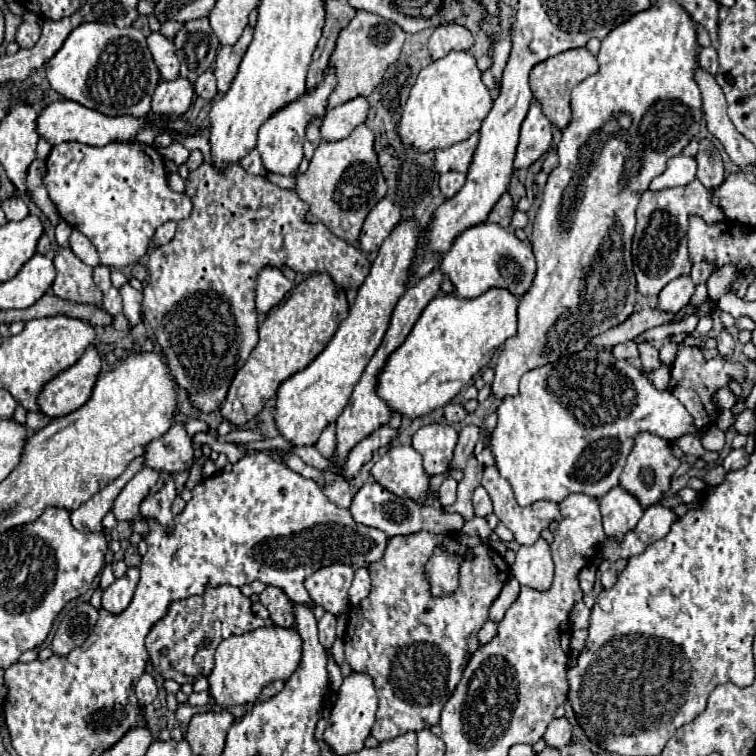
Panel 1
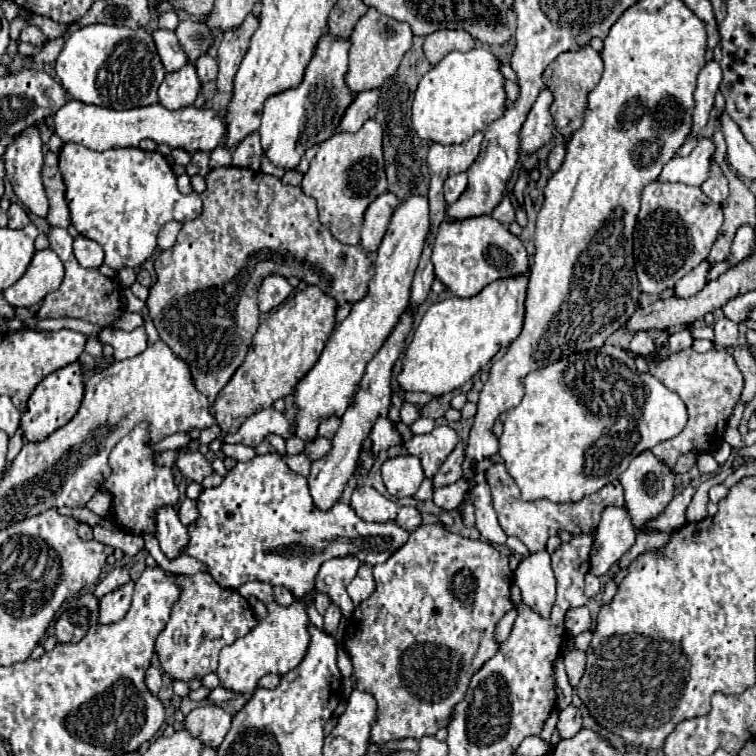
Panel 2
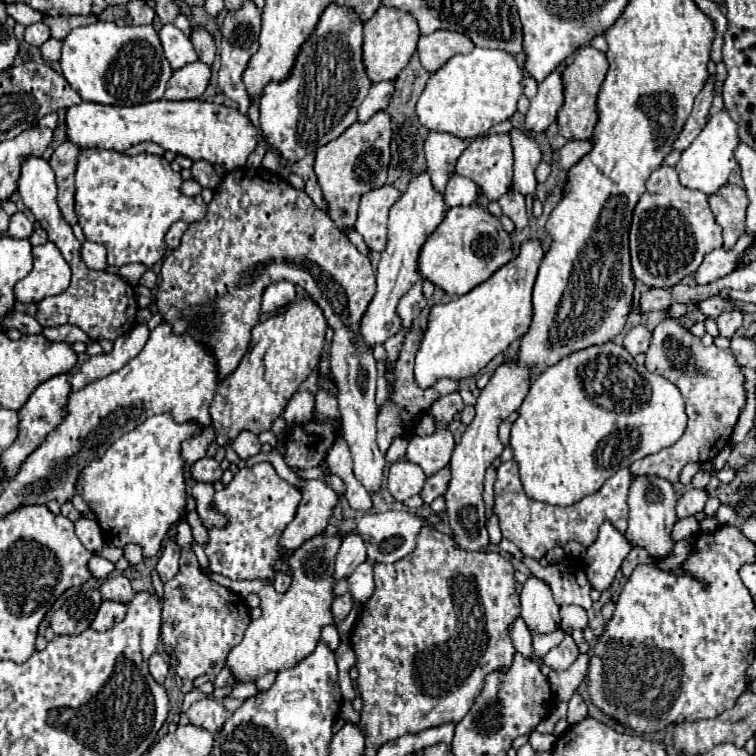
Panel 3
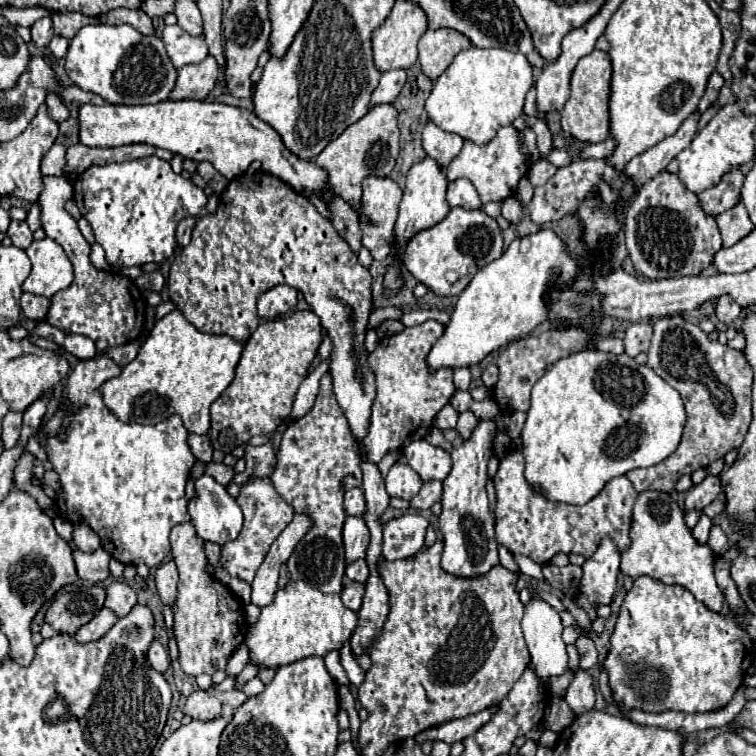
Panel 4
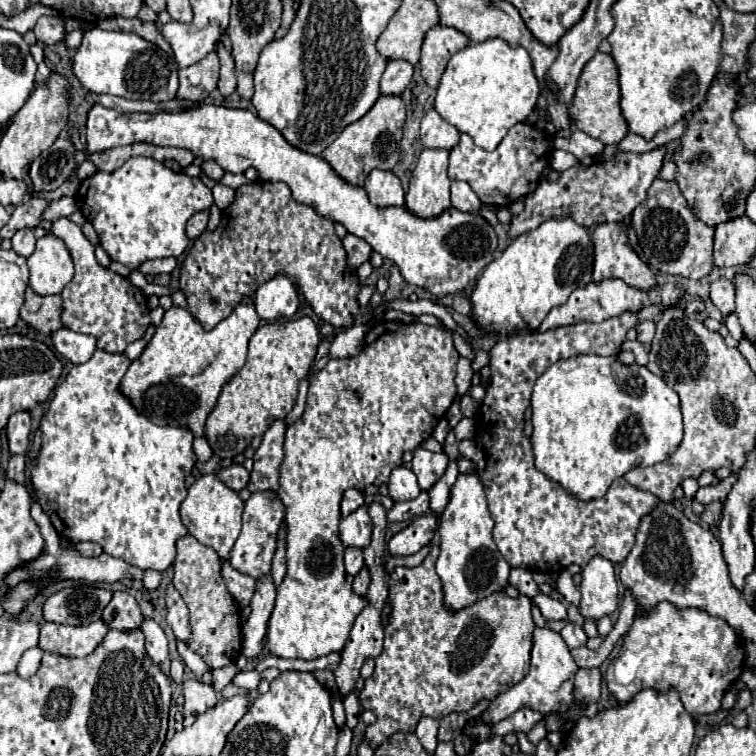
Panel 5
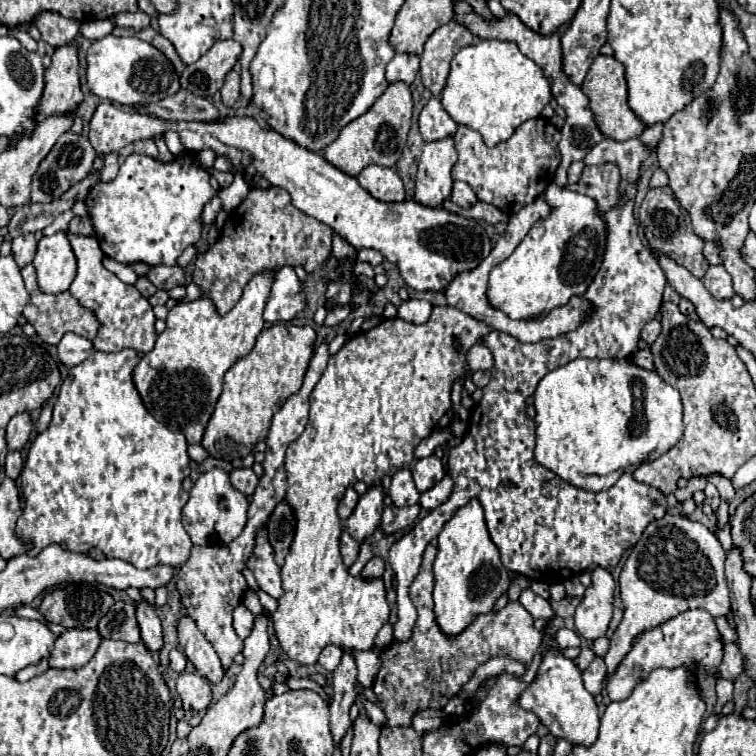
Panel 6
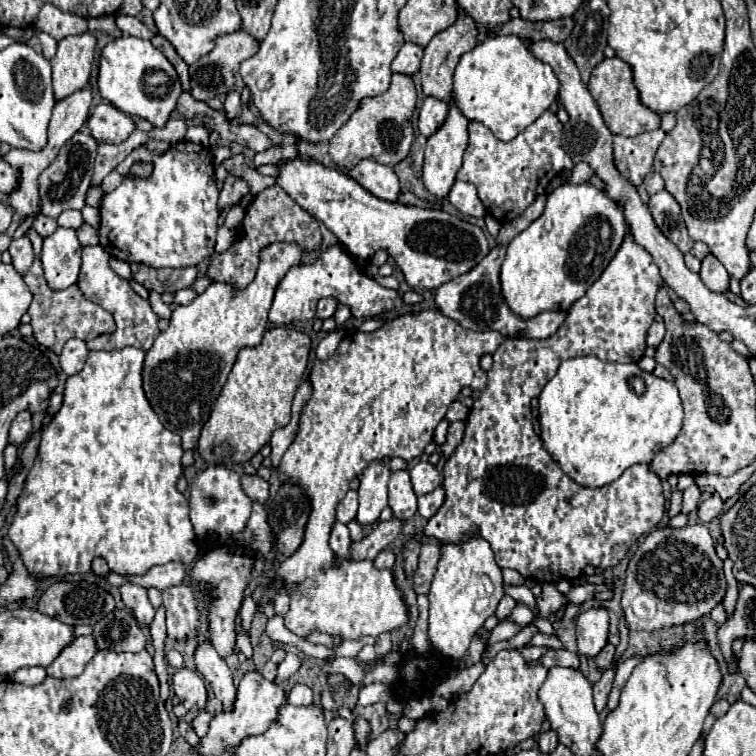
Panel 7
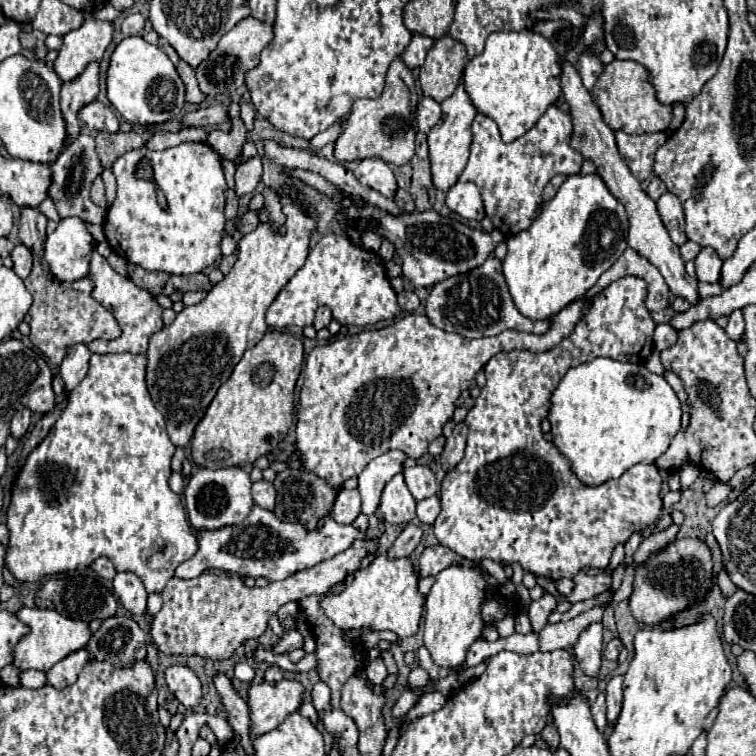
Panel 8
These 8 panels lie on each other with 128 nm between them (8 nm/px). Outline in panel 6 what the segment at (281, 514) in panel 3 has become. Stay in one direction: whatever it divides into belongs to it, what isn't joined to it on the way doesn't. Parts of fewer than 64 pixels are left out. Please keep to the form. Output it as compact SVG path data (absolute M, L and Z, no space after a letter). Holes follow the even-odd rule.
M266 526L258 528L256 546L252 550L252 556L246 560L246 566L254 572L260 590L264 590L266 594L270 594L276 600L282 596L280 568L274 562L274 552L268 542Z

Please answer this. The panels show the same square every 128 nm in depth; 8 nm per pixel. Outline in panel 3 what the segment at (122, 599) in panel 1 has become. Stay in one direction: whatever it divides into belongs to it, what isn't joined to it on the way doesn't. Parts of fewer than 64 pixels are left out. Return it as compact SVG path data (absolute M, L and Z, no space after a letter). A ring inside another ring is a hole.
M102 600L100 610L96 614L96 620L92 622L92 628L98 632L104 632L118 624L126 616L128 606L124 602L114 602L114 600Z

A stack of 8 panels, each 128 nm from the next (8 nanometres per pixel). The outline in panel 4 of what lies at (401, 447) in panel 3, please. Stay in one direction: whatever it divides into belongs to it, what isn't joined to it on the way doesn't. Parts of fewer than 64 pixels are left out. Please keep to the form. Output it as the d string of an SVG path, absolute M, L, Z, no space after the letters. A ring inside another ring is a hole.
M390 450L390 452L388 452L388 454L378 462L378 468L380 468L382 476L386 476L386 474L388 474L390 466L392 466L400 456L402 456L402 452L400 452L400 450Z

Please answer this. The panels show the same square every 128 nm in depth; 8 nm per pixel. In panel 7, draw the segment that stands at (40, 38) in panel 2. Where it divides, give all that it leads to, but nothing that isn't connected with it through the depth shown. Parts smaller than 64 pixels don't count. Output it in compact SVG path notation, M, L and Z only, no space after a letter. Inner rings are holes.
M46 4L36 20L36 28L40 32L46 32L50 36L54 36L54 40L62 40L66 36L74 36L74 34L84 34L86 28L86 18L80 18L76 14L66 14L62 10L58 10L52 4Z

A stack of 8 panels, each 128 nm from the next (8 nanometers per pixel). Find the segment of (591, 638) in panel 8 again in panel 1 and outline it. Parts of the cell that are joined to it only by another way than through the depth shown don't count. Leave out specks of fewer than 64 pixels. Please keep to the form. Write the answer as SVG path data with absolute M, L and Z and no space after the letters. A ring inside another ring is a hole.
M620 484L600 498L600 510L606 536L616 536L618 540L624 536L624 532L632 530L644 514L644 506L638 502L638 498L628 494Z

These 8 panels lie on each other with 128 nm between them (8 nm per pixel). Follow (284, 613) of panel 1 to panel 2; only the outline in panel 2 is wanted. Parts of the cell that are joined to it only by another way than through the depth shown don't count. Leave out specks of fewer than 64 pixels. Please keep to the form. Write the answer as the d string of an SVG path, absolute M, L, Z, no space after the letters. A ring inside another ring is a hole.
M276 586L274 588L274 602L280 606L290 606L294 602L294 596L292 596L292 592L288 592L288 588Z

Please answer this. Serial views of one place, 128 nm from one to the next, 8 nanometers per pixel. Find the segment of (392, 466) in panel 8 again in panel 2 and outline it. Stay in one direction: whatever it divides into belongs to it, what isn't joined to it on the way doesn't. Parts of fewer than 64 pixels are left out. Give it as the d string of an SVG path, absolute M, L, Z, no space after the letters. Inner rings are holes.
M344 556L344 558L332 558L320 566L320 572L316 574L314 588L320 594L326 594L332 604L336 604L342 612L342 616L352 614L352 600L346 592L346 586L352 582L360 568L360 562L354 556Z

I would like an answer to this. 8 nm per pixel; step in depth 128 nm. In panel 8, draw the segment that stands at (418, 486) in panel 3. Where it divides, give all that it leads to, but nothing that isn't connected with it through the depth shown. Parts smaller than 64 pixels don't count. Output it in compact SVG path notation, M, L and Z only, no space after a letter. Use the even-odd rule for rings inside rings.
M396 474L384 488L380 500L380 514L390 524L408 524L416 516L416 500L412 498L404 476Z

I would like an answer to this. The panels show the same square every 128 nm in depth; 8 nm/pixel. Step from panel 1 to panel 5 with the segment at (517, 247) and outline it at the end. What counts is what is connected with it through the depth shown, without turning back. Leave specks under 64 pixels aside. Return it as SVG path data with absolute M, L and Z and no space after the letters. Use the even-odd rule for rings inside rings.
M94 104L88 112L86 140L88 152L102 152L134 142L148 142L154 146L186 148L202 160L214 160L224 168L224 172L232 174L246 172L246 168L254 166L262 180L286 182L296 202L308 204L316 208L320 216L344 224L348 232L364 238L376 252L396 262L406 282L420 286L438 298L466 290L468 284L472 284L476 276L480 276L480 272L494 260L494 252L498 248L498 238L492 224L488 224L488 220L484 220L480 214L448 208L438 218L422 220L410 214L404 206L372 206L366 192L344 182L324 158L300 152L298 148L290 146L272 124L264 122L250 110L198 104L180 112L124 114ZM452 268L456 268L454 282L450 282Z

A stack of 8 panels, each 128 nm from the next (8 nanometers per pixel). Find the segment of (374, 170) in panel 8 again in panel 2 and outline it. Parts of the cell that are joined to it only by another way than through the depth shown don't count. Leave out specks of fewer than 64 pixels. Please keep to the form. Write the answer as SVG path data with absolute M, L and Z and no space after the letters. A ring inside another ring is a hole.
M384 192L380 194L366 210L366 216L364 216L364 224L362 224L362 240L360 240L360 246L366 250L366 252L376 252L384 234L386 234L386 228L390 224L390 218L396 210L400 202L396 200L396 196L392 196L392 192Z

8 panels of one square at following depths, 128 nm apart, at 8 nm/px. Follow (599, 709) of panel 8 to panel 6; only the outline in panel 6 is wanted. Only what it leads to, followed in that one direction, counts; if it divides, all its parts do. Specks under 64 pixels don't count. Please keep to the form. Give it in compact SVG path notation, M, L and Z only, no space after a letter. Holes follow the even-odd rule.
M664 514L660 520L650 522L622 566L620 598L626 614L610 638L610 650L604 656L608 676L618 668L620 660L632 648L632 640L640 632L664 624L672 616L692 608L704 608L712 616L726 616L730 612L724 548L720 540L704 524L680 514Z

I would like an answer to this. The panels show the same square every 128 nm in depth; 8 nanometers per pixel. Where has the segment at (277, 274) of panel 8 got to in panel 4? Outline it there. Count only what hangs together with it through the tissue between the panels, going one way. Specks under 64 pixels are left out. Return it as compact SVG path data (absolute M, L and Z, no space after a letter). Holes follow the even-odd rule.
M182 312L160 318L138 356L122 368L116 378L100 386L100 394L108 410L120 422L158 424L160 420L178 414L188 432L206 434L210 428L210 404L234 380L234 370L242 354L242 344L230 336L204 334L196 330Z

